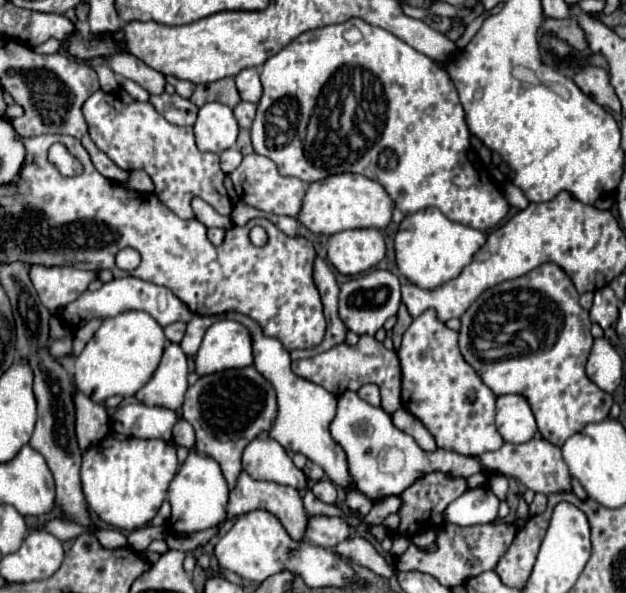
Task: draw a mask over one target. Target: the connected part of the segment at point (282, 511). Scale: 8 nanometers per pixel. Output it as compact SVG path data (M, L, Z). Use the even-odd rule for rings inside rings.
M242 472L236 488L230 492L230 500L228 500L228 508L226 508L226 520L234 520L234 518L238 518L250 510L258 510L258 508L272 512L282 522L282 526L286 528L286 532L290 534L292 540L304 540L306 512L302 508L302 498L300 498L298 490L290 488L290 486L276 484L276 482L256 482L246 472Z

